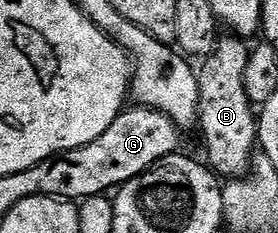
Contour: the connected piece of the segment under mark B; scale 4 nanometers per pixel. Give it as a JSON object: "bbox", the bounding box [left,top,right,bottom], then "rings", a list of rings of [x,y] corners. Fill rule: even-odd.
{"bbox":[197,35,259,179],"rings":[[[223,35],[215,42],[215,49],[200,64],[203,66],[198,66],[197,69],[199,78],[197,129],[198,132],[203,132],[203,145],[207,148],[206,164],[223,179],[246,177],[250,159],[257,148],[259,135],[257,113],[243,82],[248,56],[249,45],[246,40],[234,35]]]}

